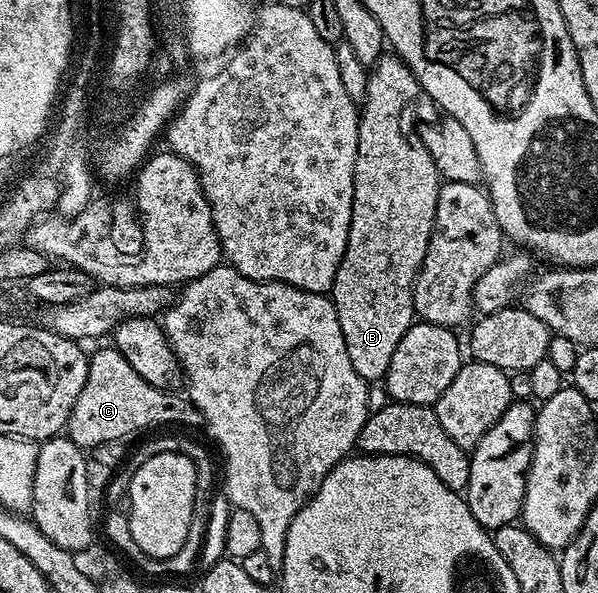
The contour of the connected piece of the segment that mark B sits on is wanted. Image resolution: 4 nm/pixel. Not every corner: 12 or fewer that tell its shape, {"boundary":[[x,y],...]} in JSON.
{"boundary":[[385,53],[367,76],[353,217],[329,298],[362,379],[416,322],[441,180],[437,108]]}

